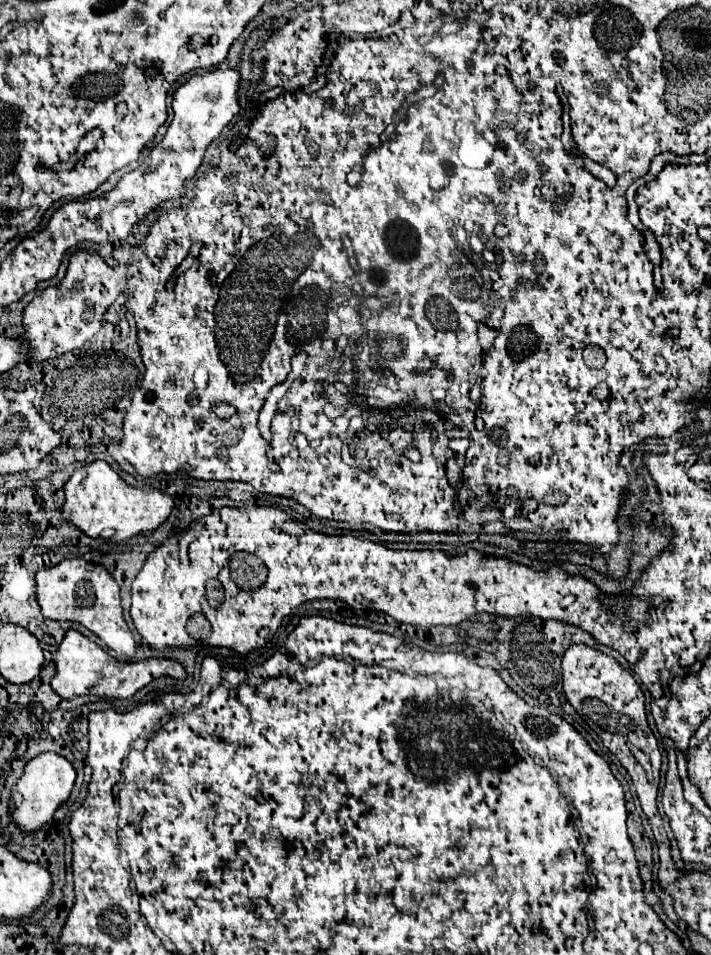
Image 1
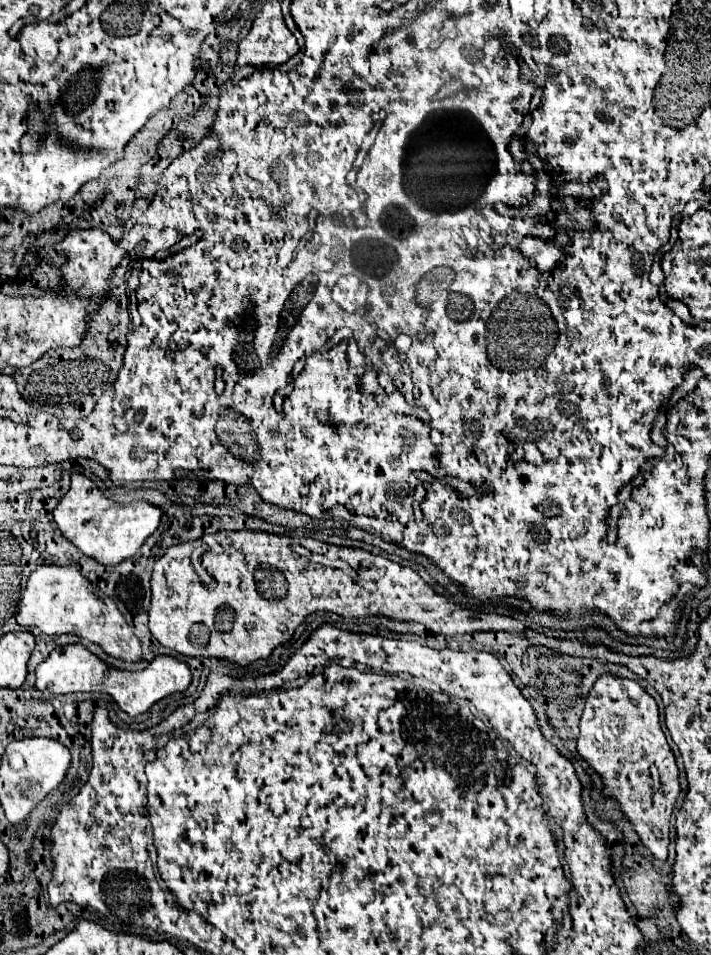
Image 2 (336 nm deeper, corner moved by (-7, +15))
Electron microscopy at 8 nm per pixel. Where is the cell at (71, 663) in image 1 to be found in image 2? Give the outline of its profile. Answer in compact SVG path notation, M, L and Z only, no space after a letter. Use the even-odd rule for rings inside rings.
M82 643L60 645L56 647L46 661L42 661L36 669L36 687L40 691L50 691L54 695L60 693L74 693L74 691L104 691L114 697L118 707L128 715L140 715L156 701L184 691L190 685L190 669L184 661L178 661L170 655L158 655L154 661L142 671L122 671L106 665L94 653L90 653Z

